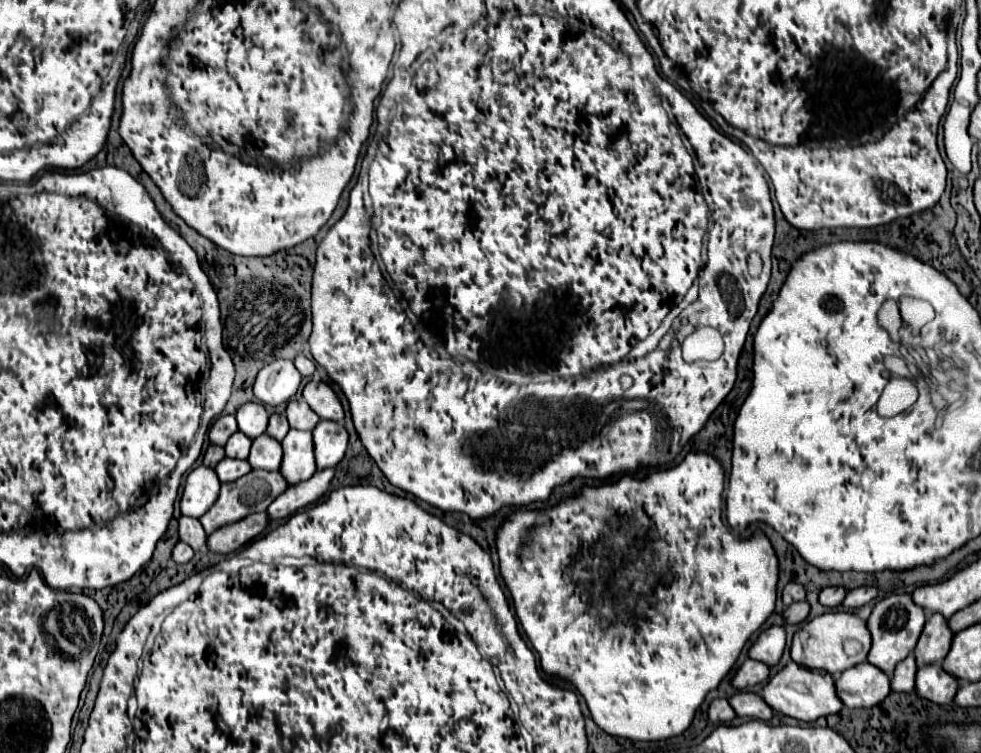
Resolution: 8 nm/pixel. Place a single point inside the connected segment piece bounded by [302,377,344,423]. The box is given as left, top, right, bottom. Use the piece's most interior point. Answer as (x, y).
(322, 400)

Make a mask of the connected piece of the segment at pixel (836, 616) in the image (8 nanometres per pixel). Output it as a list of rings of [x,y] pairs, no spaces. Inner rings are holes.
[[[824,613],[820,617],[814,617],[812,621],[804,623],[792,637],[792,645],[790,645],[790,657],[794,663],[800,663],[802,667],[808,669],[822,669],[828,671],[832,677],[838,677],[844,669],[850,669],[858,663],[866,661],[866,655],[870,651],[870,633],[866,629],[866,621],[858,619],[852,613]],[[846,641],[858,641],[862,645],[862,649],[856,655],[848,655],[844,651],[844,643]]]

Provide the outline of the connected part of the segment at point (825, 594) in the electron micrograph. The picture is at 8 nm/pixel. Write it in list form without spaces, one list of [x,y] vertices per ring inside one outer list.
[[[826,587],[826,589],[820,591],[818,601],[824,607],[838,607],[842,603],[844,595],[846,595],[846,589],[844,587]]]

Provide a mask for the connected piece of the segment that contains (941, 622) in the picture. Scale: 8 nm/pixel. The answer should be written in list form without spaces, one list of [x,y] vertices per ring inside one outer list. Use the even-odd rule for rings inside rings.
[[[930,615],[926,619],[922,635],[912,651],[916,657],[916,665],[924,667],[924,665],[942,663],[950,651],[952,637],[954,635],[948,629],[948,621],[942,615]]]

